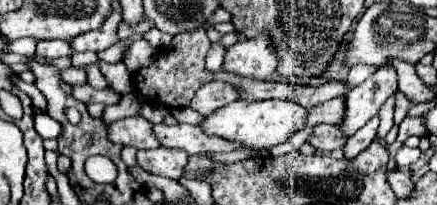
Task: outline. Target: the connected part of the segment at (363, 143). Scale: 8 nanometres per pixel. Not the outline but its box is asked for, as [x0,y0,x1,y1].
[344,115,380,159]

